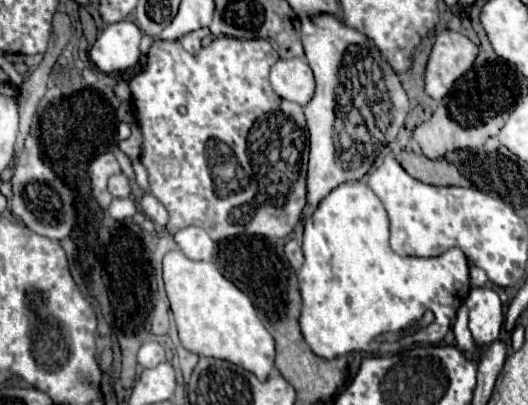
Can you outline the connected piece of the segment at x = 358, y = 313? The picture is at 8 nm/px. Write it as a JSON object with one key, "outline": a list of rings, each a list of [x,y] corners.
{"outline":[[[345,182],[319,202],[311,222],[305,222],[303,254],[305,264],[297,274],[303,298],[299,324],[309,348],[321,358],[365,352],[373,338],[405,330],[427,310],[433,312],[433,322],[395,342],[399,350],[417,342],[441,342],[445,334],[439,336],[439,314],[449,314],[451,324],[471,290],[469,264],[457,248],[433,258],[409,258],[393,252],[389,214],[363,182]]]}

